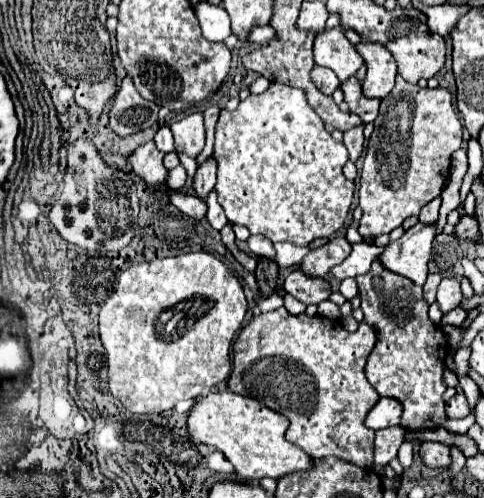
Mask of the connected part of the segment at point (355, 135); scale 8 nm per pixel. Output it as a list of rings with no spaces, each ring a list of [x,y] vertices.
[[[360,123],[360,127],[356,129],[348,129],[344,131],[344,145],[348,149],[348,155],[350,155],[350,161],[356,161],[362,153],[362,145],[364,145],[364,123]]]

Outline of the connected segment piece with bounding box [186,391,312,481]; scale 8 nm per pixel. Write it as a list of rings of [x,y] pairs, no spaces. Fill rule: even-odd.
[[[218,391],[208,393],[206,397],[198,397],[196,405],[188,413],[186,425],[192,439],[222,451],[244,481],[262,477],[278,479],[300,469],[310,469],[312,465],[312,459],[300,447],[284,439],[288,419],[264,407],[252,397],[242,397],[230,391]]]

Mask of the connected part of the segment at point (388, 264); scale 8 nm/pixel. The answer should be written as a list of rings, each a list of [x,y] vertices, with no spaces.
[[[416,223],[398,241],[390,241],[378,261],[392,273],[408,277],[416,285],[424,285],[428,275],[428,261],[432,239],[436,237],[434,225]]]

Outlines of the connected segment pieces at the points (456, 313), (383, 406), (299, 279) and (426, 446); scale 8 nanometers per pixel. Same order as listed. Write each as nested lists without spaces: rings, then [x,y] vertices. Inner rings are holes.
[[[457,307],[448,313],[444,314],[441,319],[441,324],[451,324],[460,326],[467,317],[467,312],[460,307]]]
[[[382,397],[368,413],[366,417],[366,427],[380,431],[386,427],[394,427],[400,425],[400,415],[402,415],[402,405],[396,399],[390,397]]]
[[[300,269],[292,271],[284,281],[284,291],[294,295],[298,301],[310,305],[318,305],[330,297],[330,283],[320,277],[306,277]]]
[[[422,443],[418,451],[426,467],[448,467],[450,465],[450,447],[442,443]]]

